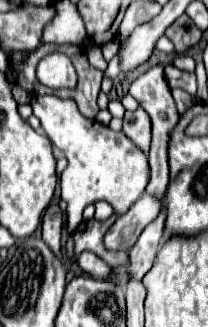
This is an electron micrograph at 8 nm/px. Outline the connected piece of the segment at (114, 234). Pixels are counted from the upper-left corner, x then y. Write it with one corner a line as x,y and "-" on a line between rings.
147,193
139,197
139,201
135,201
131,209
125,215
117,217
113,227
107,229
103,237
103,245
109,251
129,251
129,247
135,245
135,241
139,239
141,231
151,223
151,219
159,215
161,211
159,205
161,203

